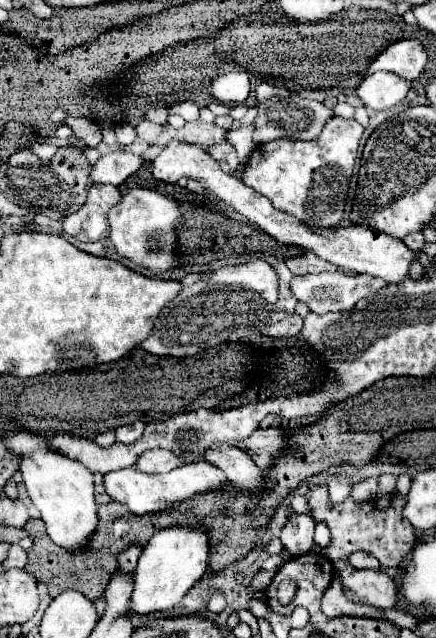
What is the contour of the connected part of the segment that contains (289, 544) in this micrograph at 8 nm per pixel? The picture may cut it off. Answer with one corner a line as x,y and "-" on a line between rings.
292,515
288,517
280,539
286,551
292,555
308,553
314,547
314,519
310,515

